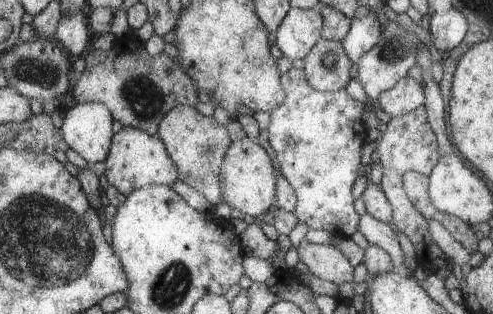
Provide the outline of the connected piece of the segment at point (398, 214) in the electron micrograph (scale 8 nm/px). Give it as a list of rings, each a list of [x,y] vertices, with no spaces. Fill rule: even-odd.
[[[425,105],[418,106],[411,112],[404,114],[402,117],[392,117],[387,123],[387,129],[378,140],[376,151],[380,154],[381,166],[383,166],[383,176],[380,187],[383,189],[385,196],[392,206],[393,228],[397,232],[405,234],[413,243],[417,262],[429,262],[431,266],[423,266],[431,272],[439,270],[441,266],[447,266],[447,258],[439,258],[443,256],[443,251],[439,250],[437,243],[433,242],[432,234],[429,230],[429,221],[414,207],[409,200],[405,187],[402,183],[402,176],[407,171],[419,171],[429,174],[433,168],[438,165],[440,159],[440,148],[434,130],[428,121],[428,114]],[[427,254],[427,256],[425,256]],[[422,256],[425,256],[423,258]]]

